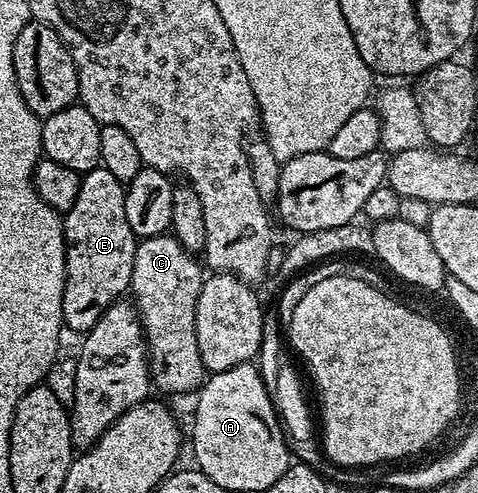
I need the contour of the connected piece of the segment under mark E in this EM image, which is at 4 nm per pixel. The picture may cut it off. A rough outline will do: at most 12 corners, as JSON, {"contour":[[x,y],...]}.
{"contour":[[100,165],[62,216],[68,332],[128,294],[137,240]]}

